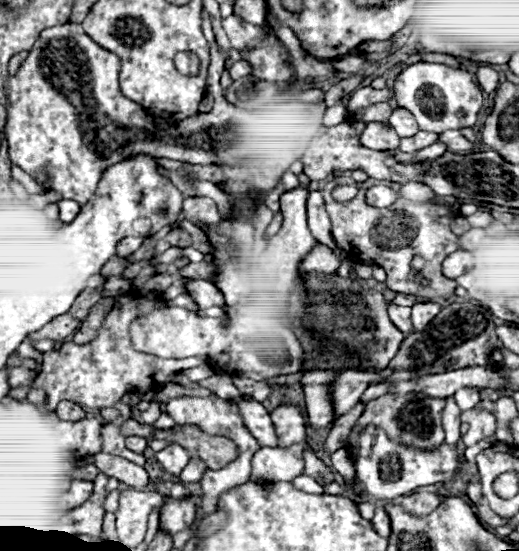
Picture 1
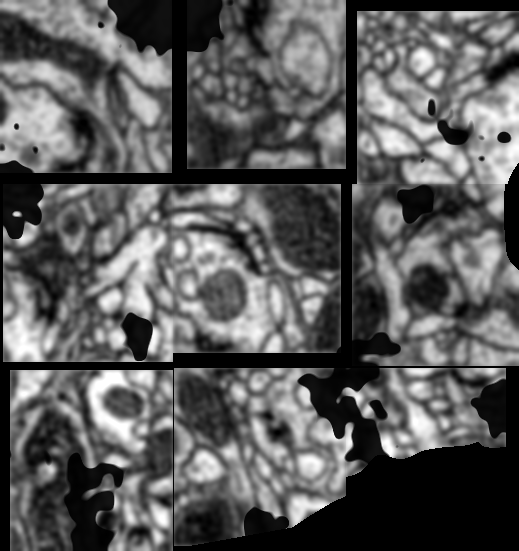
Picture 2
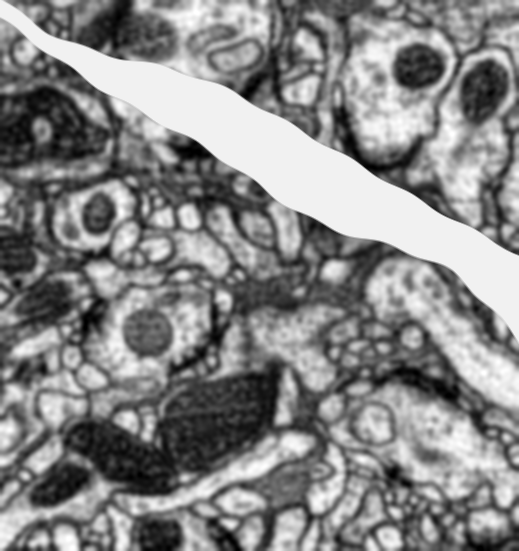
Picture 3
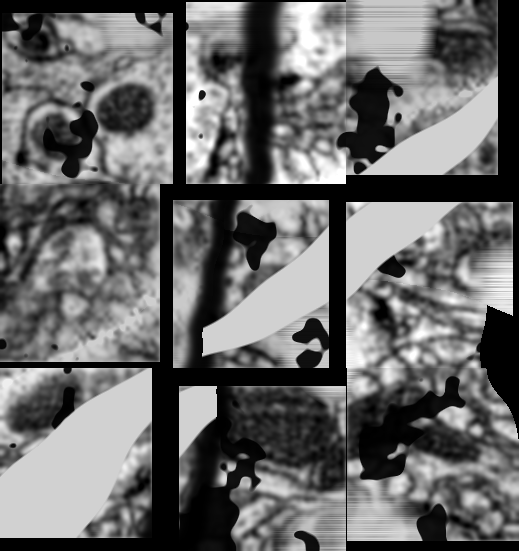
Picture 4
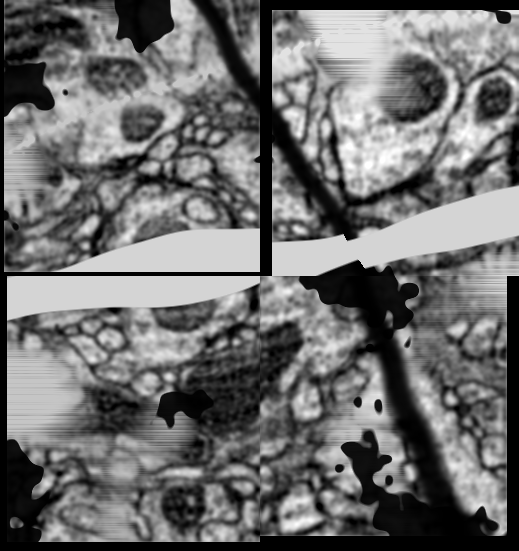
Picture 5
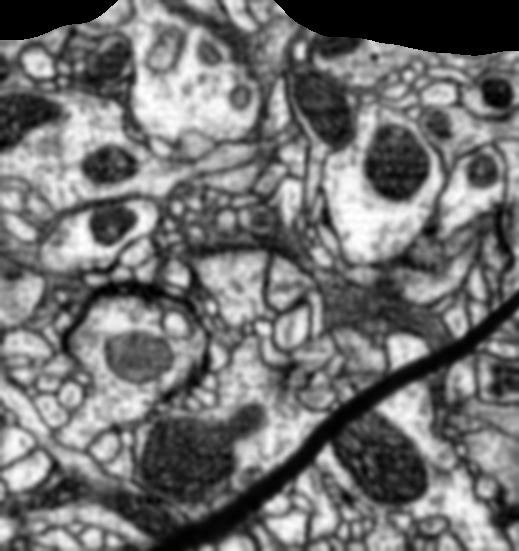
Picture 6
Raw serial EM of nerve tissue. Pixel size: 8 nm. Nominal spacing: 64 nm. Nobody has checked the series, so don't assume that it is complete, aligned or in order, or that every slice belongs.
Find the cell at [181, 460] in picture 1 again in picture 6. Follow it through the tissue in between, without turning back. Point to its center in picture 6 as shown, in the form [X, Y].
[321, 550]

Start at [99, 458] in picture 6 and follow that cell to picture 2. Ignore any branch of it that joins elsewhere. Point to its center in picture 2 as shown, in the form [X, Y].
[311, 308]

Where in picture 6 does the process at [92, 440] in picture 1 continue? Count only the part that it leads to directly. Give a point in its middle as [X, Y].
[449, 549]

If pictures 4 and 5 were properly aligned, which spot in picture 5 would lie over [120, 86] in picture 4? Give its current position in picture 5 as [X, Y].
[425, 61]

